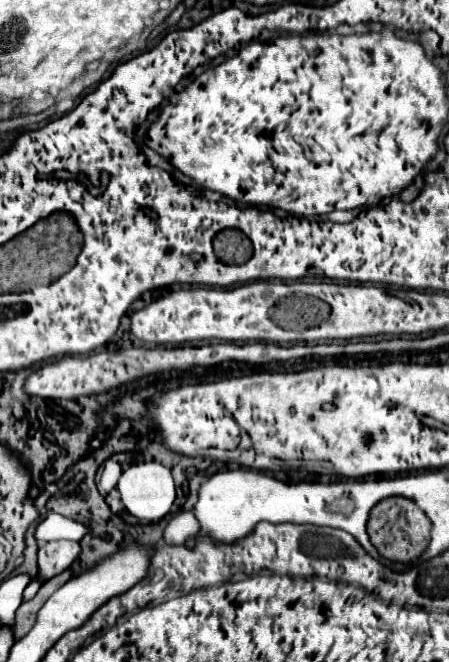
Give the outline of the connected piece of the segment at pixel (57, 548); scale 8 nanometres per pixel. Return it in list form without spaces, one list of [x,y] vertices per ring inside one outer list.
[[[48,541],[38,551],[38,575],[42,579],[50,579],[68,569],[78,555],[78,541]]]

